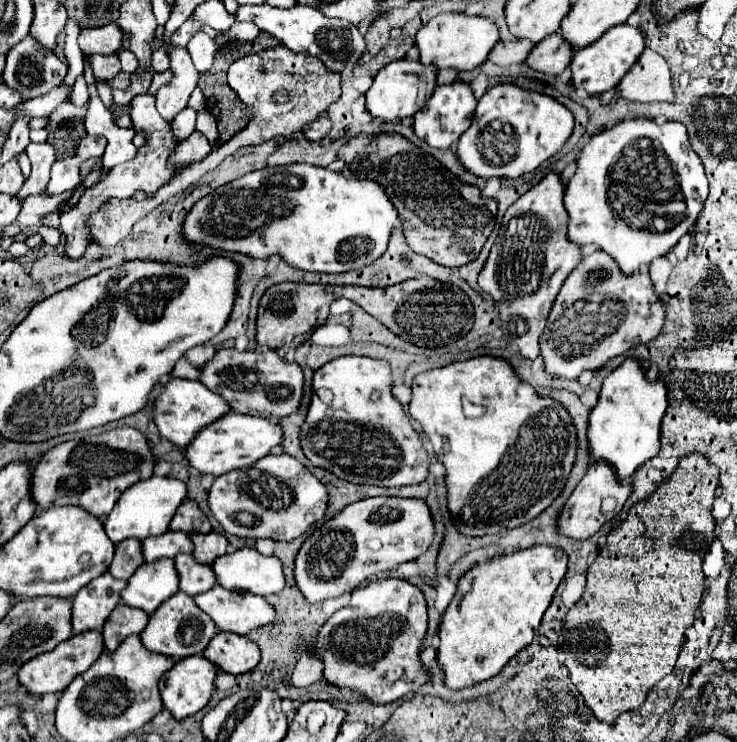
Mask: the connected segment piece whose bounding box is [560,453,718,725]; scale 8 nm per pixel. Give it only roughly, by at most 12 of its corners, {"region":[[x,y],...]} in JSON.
{"region":[[682,457],[606,537],[560,649],[598,721],[672,673],[718,469]]}

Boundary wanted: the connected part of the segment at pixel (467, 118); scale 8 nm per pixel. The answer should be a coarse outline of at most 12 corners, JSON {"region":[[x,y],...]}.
{"region":[[468,83],[438,85],[414,115],[428,145],[450,149],[470,127]]}

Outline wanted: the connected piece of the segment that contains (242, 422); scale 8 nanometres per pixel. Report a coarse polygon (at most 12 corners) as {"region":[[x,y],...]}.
{"region":[[228,413],[186,449],[190,465],[218,477],[254,465],[284,431]]}

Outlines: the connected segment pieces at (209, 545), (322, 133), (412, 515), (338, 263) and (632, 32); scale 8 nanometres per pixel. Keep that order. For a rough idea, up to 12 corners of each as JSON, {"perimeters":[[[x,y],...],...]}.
{"perimeters":[[[194,533],[194,559],[214,563],[226,555],[222,533]],[[326,115],[304,127],[310,141],[322,141],[332,129]],[[370,497],[308,537],[308,603],[352,593],[434,539],[424,499]],[[310,163],[200,199],[190,243],[304,271],[382,257],[384,187]],[[608,29],[578,49],[574,87],[600,95],[618,87],[646,47],[642,29]]]}

